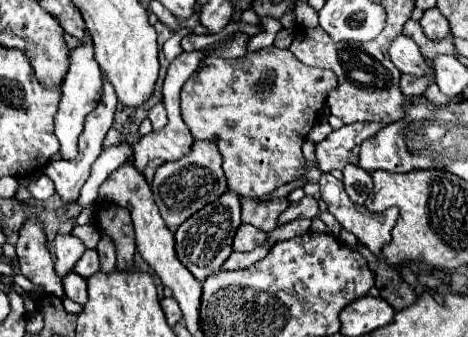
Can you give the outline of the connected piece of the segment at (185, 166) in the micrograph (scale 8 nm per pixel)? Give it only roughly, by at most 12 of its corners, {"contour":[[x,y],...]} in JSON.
{"contour":[[212,141],[156,169],[154,203],[166,227],[228,191]]}

